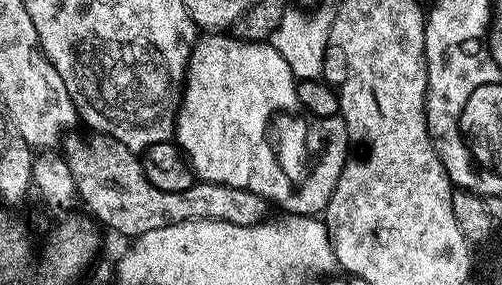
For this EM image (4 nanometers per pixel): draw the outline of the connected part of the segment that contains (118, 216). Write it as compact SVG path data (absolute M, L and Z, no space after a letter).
M100 134L73 135L64 137L63 155L74 175L80 203L89 207L88 215L98 225L106 224L111 231L118 232L121 236L132 238L147 234L147 230L159 230L159 226L171 226L184 220L260 224L266 219L267 202L259 194L204 182L195 182L182 192L159 190L147 182L147 174L143 174L138 153L123 146L123 142Z

